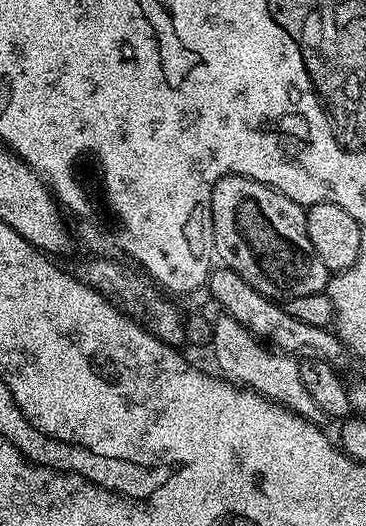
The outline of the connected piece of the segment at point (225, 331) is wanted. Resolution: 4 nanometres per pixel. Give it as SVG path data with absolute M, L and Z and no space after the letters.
M223 313L220 316L215 323L213 321L209 344L209 351L218 367L216 370L230 382L251 388L258 394L289 407L298 415L305 416L310 423L326 426L329 421L326 413L317 407L301 379L300 362L296 362L292 354L271 350L231 315Z

